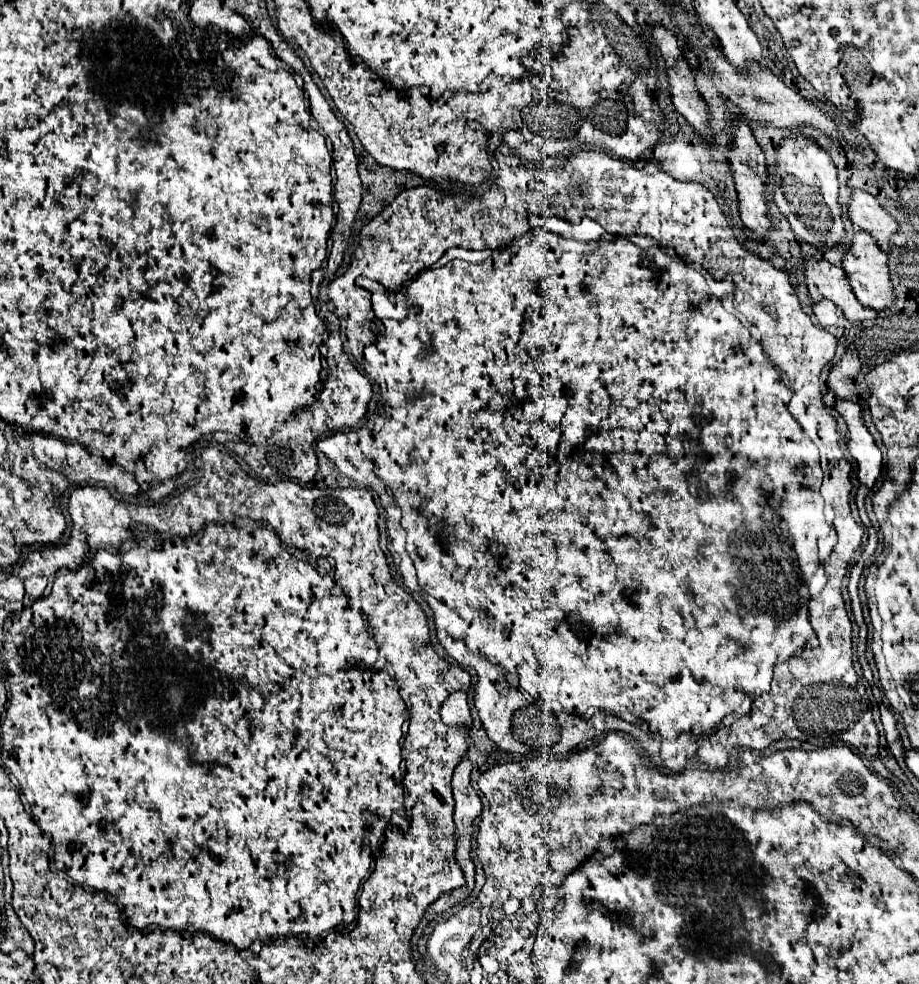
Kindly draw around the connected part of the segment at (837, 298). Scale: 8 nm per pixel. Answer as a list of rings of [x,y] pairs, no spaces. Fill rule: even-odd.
[[[815,255],[803,257],[803,263],[805,263],[803,267],[805,283],[809,289],[809,295],[815,301],[821,301],[821,299],[833,301],[849,321],[865,321],[865,319],[877,317],[873,309],[865,309],[857,301],[841,267],[831,265],[823,257],[815,257]]]

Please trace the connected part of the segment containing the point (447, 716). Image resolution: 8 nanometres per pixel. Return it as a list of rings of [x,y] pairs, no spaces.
[[[455,691],[445,699],[441,719],[447,725],[467,725],[467,727],[471,727],[469,705],[467,705],[467,697],[465,697],[463,691]]]

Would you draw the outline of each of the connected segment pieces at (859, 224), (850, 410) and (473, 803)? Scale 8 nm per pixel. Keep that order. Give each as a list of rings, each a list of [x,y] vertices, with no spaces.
[[[855,189],[849,199],[847,217],[855,229],[863,229],[877,239],[877,245],[889,253],[889,237],[897,231],[897,221],[865,191]]]
[[[837,399],[833,403],[833,409],[845,419],[849,429],[845,443],[857,465],[857,479],[860,484],[857,495],[867,495],[874,487],[875,481],[882,476],[881,449],[875,445],[871,433],[863,423],[859,403],[853,403],[849,399]]]
[[[463,757],[463,761],[457,765],[453,773],[453,797],[455,797],[455,839],[457,839],[457,853],[455,859],[461,865],[463,873],[467,875],[469,885],[465,883],[463,891],[469,895],[475,885],[475,867],[471,861],[471,835],[473,835],[473,821],[481,815],[481,799],[471,787],[471,761]]]

